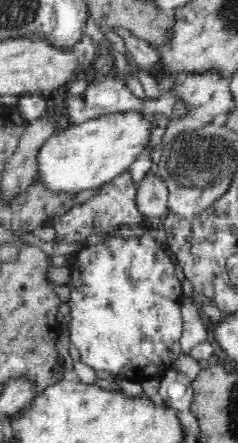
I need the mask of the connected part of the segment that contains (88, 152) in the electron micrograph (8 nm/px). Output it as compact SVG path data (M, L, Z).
M135 110L105 114L98 118L81 123L72 123L56 133L56 136L48 138L48 142L40 148L38 159L40 159L40 172L36 180L45 184L54 191L72 192L76 194L90 188L98 188L113 178L129 172L130 166L136 162L138 154L147 148L150 142L152 130L158 128L152 114L142 113Z

